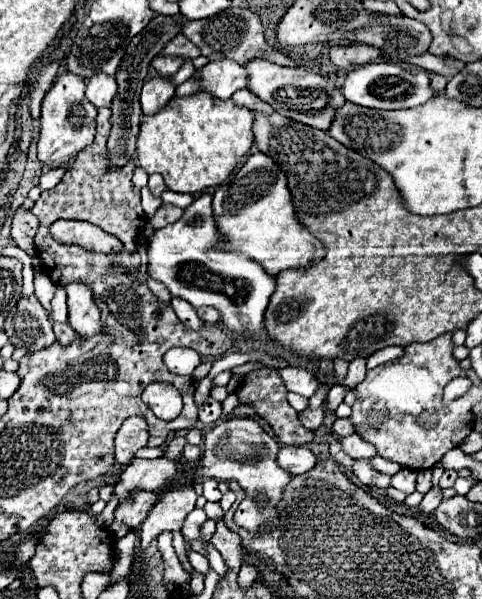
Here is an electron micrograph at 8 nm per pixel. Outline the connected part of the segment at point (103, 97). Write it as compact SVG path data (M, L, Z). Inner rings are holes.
M94 74L92 78L88 78L88 86L86 86L86 98L96 106L110 106L112 98L116 96L116 82L112 76L108 74Z

